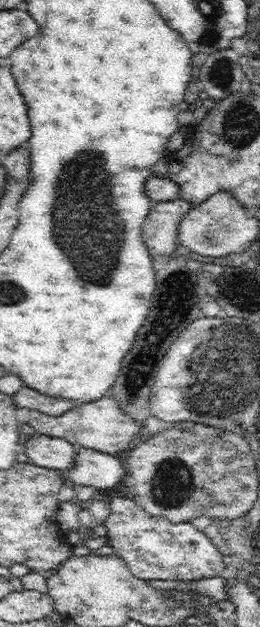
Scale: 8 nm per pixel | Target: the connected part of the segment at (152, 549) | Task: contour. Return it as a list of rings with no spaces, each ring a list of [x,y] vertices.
[[[115,495],[109,503],[109,515],[104,521],[107,531],[107,544],[112,548],[112,555],[122,557],[131,574],[141,580],[180,580],[193,582],[201,579],[221,576],[225,564],[222,555],[215,545],[205,536],[205,533],[196,529],[191,521],[173,523],[163,516],[149,515],[138,501]]]

